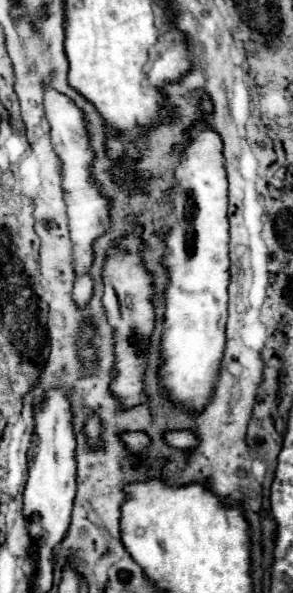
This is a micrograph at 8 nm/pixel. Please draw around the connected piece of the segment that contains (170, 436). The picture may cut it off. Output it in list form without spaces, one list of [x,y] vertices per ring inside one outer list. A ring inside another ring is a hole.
[[[173,431],[173,433],[167,433],[167,441],[175,447],[181,447],[181,449],[191,449],[197,445],[197,437],[191,433],[191,431]]]

